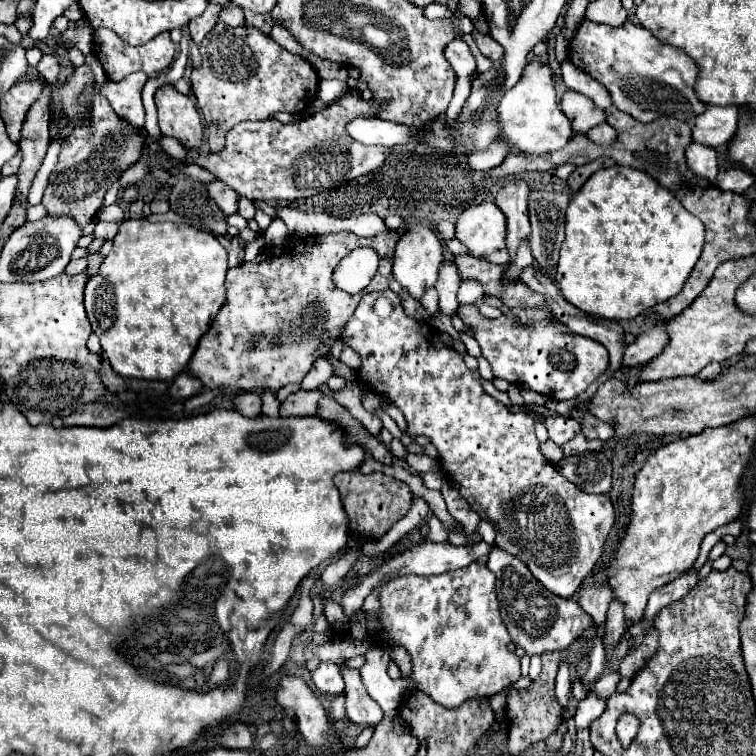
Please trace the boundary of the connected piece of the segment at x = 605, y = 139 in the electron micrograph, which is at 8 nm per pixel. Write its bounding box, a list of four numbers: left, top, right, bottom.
[586,125,616,145]

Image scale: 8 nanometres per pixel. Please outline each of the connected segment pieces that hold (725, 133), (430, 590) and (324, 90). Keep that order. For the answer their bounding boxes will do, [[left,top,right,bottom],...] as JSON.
[[692,105,738,147],[374,563,520,709],[318,79,348,103]]

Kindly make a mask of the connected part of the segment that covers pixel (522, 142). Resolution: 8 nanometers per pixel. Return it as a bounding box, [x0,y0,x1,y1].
[498,61,574,153]

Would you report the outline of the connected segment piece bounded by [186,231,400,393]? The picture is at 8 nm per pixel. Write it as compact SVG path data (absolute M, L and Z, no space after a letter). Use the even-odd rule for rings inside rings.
M350 231L308 237L292 235L284 245L264 247L256 261L228 269L226 303L200 339L200 347L186 371L200 377L208 389L222 389L224 393L258 389L276 393L288 383L300 383L312 363L326 353L324 345L332 347L340 339L362 295L388 289L398 239L396 231L374 237L358 237ZM362 245L372 247L380 255L380 267L362 293L350 295L334 285L332 273L352 249Z

